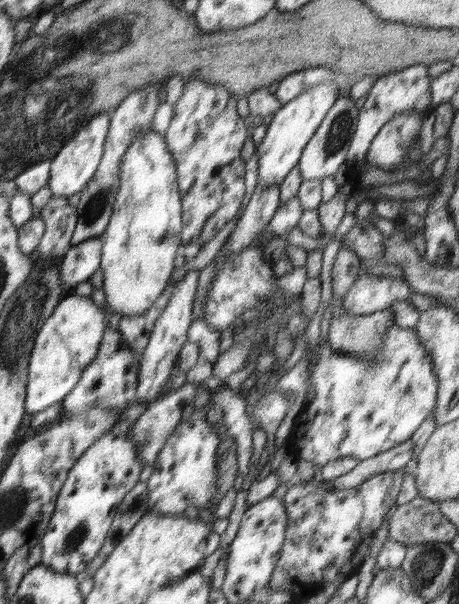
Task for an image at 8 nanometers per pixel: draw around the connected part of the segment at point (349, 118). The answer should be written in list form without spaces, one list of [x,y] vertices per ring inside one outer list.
[[[341,95],[334,102],[334,105],[302,151],[298,168],[300,168],[300,176],[303,180],[322,180],[324,177],[334,175],[340,169],[340,166],[345,162],[358,118],[359,110],[356,108],[356,102],[348,95]]]

